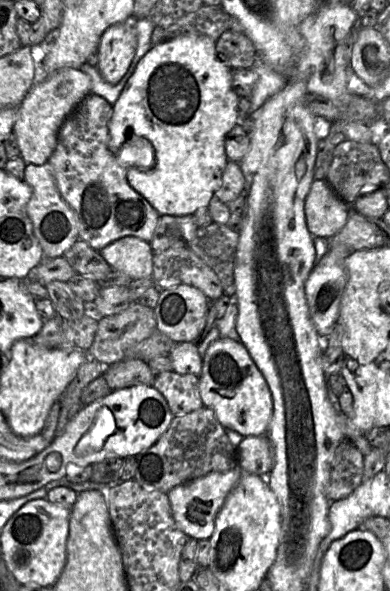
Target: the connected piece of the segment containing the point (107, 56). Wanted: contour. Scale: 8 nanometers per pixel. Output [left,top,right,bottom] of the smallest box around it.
[97,20,137,84]

